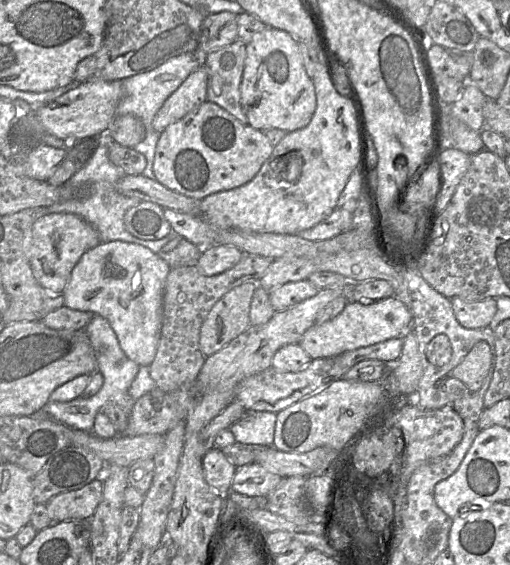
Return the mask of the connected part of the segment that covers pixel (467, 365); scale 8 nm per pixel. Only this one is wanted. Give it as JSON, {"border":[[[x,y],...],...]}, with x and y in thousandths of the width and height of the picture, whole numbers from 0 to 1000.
{"border":[[[951,604],[929,611],[908,639],[876,667],[869,669],[873,678],[886,671],[904,674],[920,692],[935,692],[947,681],[955,667],[965,639],[961,612]]]}

